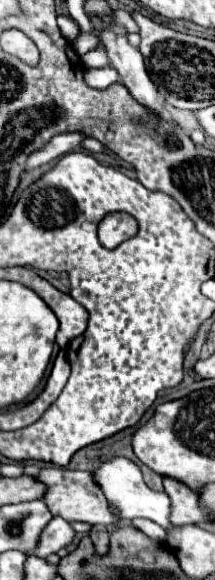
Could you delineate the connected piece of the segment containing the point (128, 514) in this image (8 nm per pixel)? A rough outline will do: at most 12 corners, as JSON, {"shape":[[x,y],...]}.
{"shape":[[127,458],[91,472],[119,520],[171,528],[171,500]]}

